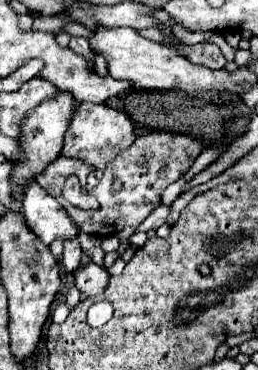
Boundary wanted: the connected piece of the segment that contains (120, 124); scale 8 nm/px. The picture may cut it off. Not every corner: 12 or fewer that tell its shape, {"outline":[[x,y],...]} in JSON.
{"outline":[[82,103],[60,155],[102,173],[136,139],[124,111]]}

